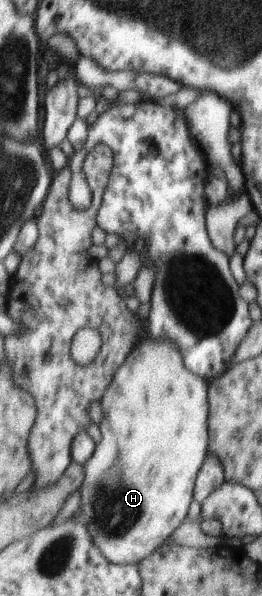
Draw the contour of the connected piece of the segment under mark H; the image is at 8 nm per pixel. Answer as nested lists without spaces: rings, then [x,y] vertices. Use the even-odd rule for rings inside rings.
[[[145,334],[132,354],[123,364],[123,368],[117,370],[113,376],[105,396],[101,402],[103,418],[100,423],[102,440],[95,450],[91,460],[85,466],[85,478],[80,487],[81,496],[81,520],[87,524],[91,535],[94,537],[95,545],[98,546],[102,554],[113,564],[127,566],[127,564],[140,564],[143,560],[151,557],[164,543],[167,543],[169,536],[177,530],[178,526],[187,521],[187,510],[189,504],[194,500],[195,486],[197,484],[199,472],[210,453],[210,386],[209,382],[183,364],[183,354],[179,346],[173,340],[155,340]]]

